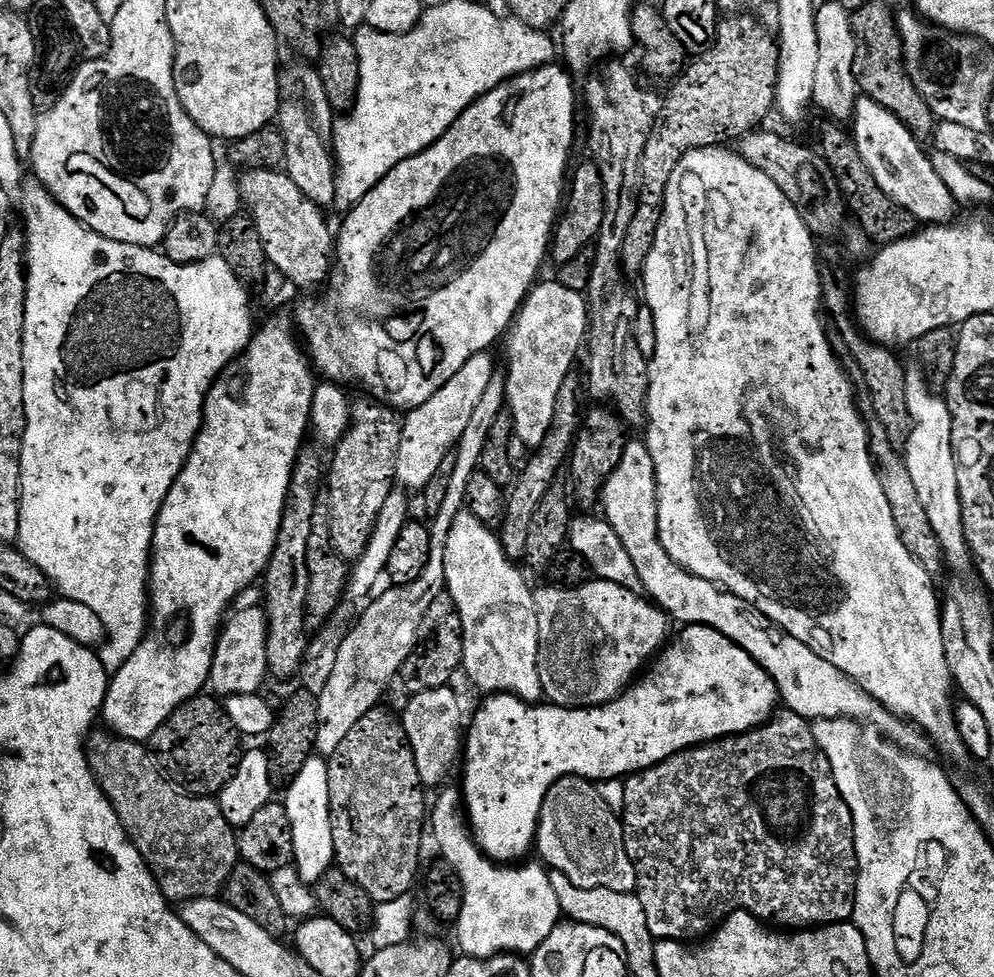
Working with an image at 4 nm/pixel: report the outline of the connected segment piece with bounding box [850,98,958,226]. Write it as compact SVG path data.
M857 99L850 121L850 135L856 141L858 154L862 154L862 162L866 162L870 174L874 174L874 182L878 182L898 206L914 214L917 222L935 226L948 224L955 217L952 215L958 211L958 205L950 190L946 190L946 182L938 178L931 155L927 151L924 153L920 145L923 143L916 133L911 132L893 112L883 108L877 100Z

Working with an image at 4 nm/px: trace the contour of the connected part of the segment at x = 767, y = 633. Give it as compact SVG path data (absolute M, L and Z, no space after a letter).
M629 439L624 445L622 460L618 462L618 470L610 474L604 481L602 493L602 508L604 504L603 519L607 520L610 526L614 526L614 534L622 538L622 546L626 546L626 554L630 554L630 562L634 562L634 570L638 570L640 585L647 597L652 600L661 612L667 614L673 621L681 620L681 625L705 624L733 640L750 658L757 660L770 674L770 678L776 683L776 690L783 707L789 712L798 714L803 720L815 722L817 720L859 720L876 729L880 735L885 736L893 744L918 756L927 757L930 751L929 738L915 724L909 723L902 717L896 716L890 710L884 708L882 702L876 701L873 697L850 679L838 667L832 666L825 658L820 657L810 650L809 646L803 645L797 638L792 637L788 632L783 632L775 622L768 620L752 604L736 597L733 593L711 584L706 578L698 578L687 572L662 546L658 538L658 498L656 497L656 475L654 474L654 458L650 458L650 450L643 439Z

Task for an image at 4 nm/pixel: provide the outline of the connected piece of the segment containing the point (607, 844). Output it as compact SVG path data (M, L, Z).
M567 776L554 786L546 794L542 802L542 814L536 831L535 851L540 851L539 859L551 871L566 874L574 886L582 886L586 890L618 890L619 892L637 891L636 867L626 850L624 841L624 825L621 817L606 802L602 802L602 794L598 794L596 784L581 776Z

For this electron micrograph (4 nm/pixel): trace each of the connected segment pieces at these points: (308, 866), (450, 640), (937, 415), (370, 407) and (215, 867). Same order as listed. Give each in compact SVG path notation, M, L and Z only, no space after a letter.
M314 754L298 770L298 774L287 785L288 797L282 800L288 812L290 826L294 834L294 867L298 875L309 886L315 886L334 866L334 834L332 833L332 815L330 814L330 782L328 781L328 761Z
M443 594L434 598L430 610L422 620L417 638L419 644L401 666L399 679L404 680L405 686L412 694L449 687L453 683L452 675L455 672L459 673L464 663L464 639L462 638L462 618L458 618L458 610L448 595Z
M909 367L906 374L906 406L910 406L910 418L912 429L908 443L903 445L902 455L906 466L910 470L910 478L914 481L914 487L918 489L918 499L926 509L930 518L930 526L934 526L934 534L938 534L938 540L944 551L944 563L949 569L956 572L972 572L974 561L972 551L968 548L964 527L962 526L962 502L958 494L958 470L954 462L954 450L952 449L952 415L948 409L948 401L943 395L932 396L929 381L924 381L926 374L923 367Z
M363 398L351 405L352 407L352 424L348 428L348 433L341 438L339 444L335 445L334 451L336 452L332 456L332 464L330 460L330 467L326 472L326 488L328 492L328 505L326 505L326 511L328 519L330 521L330 534L332 535L332 541L334 542L334 550L340 556L341 560L347 560L349 562L355 562L357 558L366 550L366 542L370 542L370 534L374 530L374 526L378 522L378 514L382 514L382 506L386 503L386 498L390 498L390 494L394 491L394 481L396 480L396 459L398 458L398 446L400 445L400 430L402 427L402 420L393 409L388 405L379 403L371 398Z
M93 731L87 737L88 765L98 786L106 794L110 806L114 806L138 854L142 854L142 858L160 884L162 894L170 902L210 900L219 897L240 860L237 829L233 828L230 822L226 822L220 809L219 799L210 796L193 796L181 790L165 775L154 759L153 753L143 743L121 740L111 731L103 731Z

